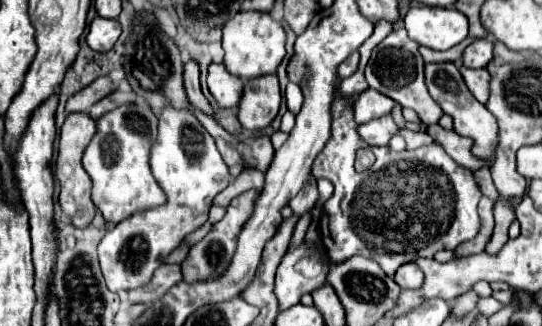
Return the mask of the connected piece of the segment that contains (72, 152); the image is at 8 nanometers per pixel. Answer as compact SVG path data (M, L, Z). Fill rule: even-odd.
M69 113L63 123L63 135L59 133L59 153L55 161L55 177L59 179L59 185L61 185L59 205L63 213L71 215L71 223L75 227L87 227L87 223L93 221L97 211L95 203L91 201L91 179L81 165L81 155L93 135L95 135L95 121L87 113Z

